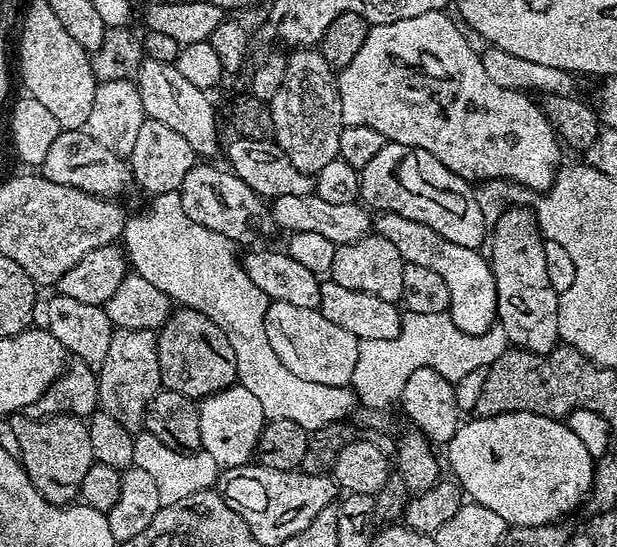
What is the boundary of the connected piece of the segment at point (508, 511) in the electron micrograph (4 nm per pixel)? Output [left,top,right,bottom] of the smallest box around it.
[446,411,594,528]

